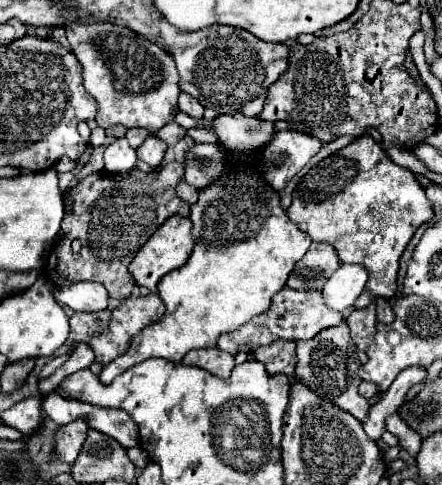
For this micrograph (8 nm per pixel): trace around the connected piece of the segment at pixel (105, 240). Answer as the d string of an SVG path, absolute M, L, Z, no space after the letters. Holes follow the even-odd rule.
M167 163L159 173L143 173L139 169L105 175L91 173L73 189L73 213L65 215L61 223L63 239L49 253L45 275L57 285L67 287L77 281L97 281L111 297L127 299L135 287L127 265L143 243L159 229L171 215L189 215L189 203L177 197L175 185L183 175L181 163ZM83 239L83 251L75 255L71 241Z

